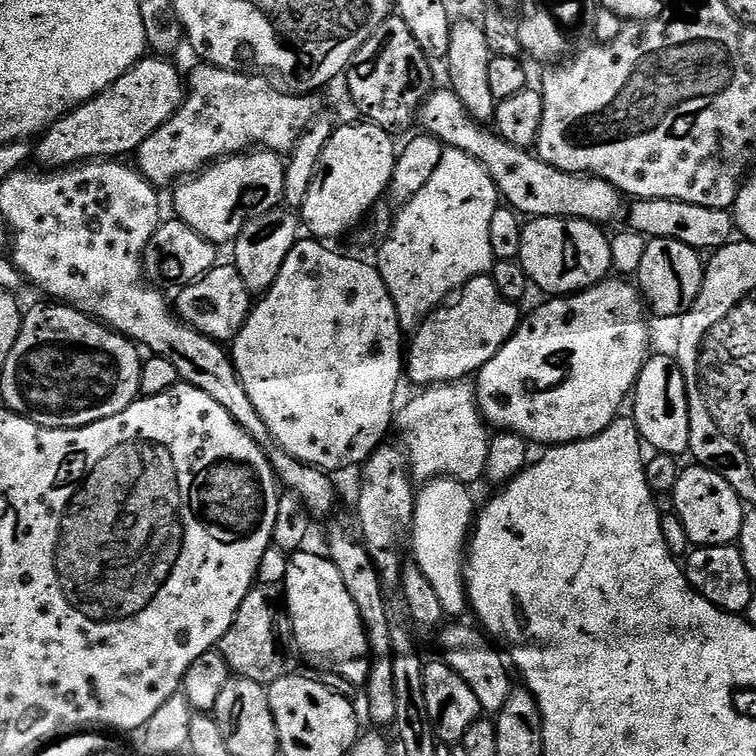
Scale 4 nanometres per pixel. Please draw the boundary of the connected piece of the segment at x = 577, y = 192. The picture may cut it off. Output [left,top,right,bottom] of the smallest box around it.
[418,90,622,226]

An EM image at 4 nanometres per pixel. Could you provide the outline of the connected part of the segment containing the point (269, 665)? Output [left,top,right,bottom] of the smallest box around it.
[218,586,282,685]

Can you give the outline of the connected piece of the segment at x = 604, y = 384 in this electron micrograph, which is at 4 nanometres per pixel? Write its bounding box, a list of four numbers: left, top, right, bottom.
[474,278,650,446]

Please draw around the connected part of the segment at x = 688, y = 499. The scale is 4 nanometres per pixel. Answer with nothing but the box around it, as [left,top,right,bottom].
[670,466,746,548]

